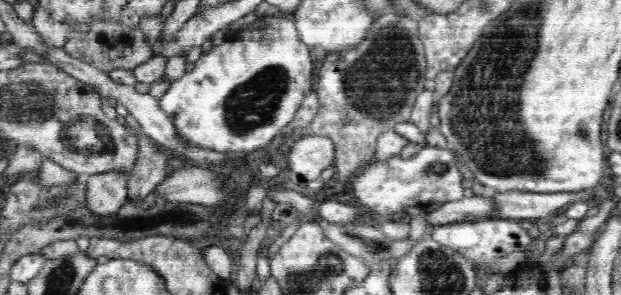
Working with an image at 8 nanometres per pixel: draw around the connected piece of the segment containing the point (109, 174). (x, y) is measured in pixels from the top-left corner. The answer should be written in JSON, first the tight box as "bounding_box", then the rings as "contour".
{"bounding_box":[85,168,129,213],"contour":[[[124,168],[106,169],[85,176],[85,198],[94,213],[113,213],[128,197],[129,172]]]}

